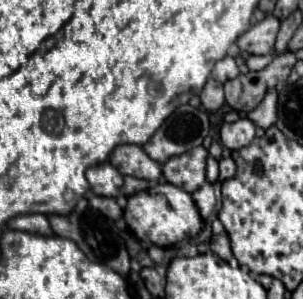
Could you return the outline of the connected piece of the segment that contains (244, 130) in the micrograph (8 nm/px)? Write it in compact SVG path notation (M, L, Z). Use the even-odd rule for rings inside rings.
M242 117L234 123L224 123L220 129L220 141L230 151L250 145L254 135L256 135L256 125L246 117Z

